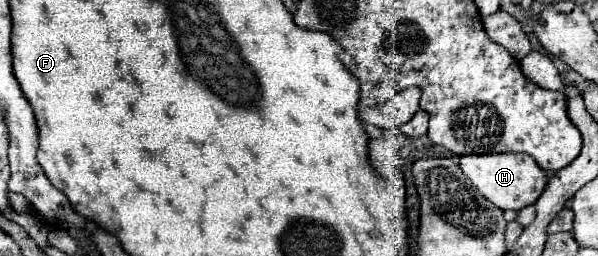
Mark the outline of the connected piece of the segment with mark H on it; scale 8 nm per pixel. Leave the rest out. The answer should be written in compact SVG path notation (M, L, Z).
M483 154L483 156L459 156L459 166L465 176L477 186L477 190L501 210L521 210L535 204L545 190L545 170L529 158L529 154Z

